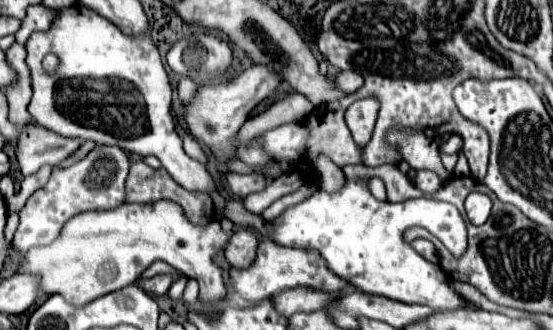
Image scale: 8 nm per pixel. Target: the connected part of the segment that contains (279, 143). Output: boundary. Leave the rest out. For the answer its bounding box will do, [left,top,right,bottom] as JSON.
[261,122,308,162]

